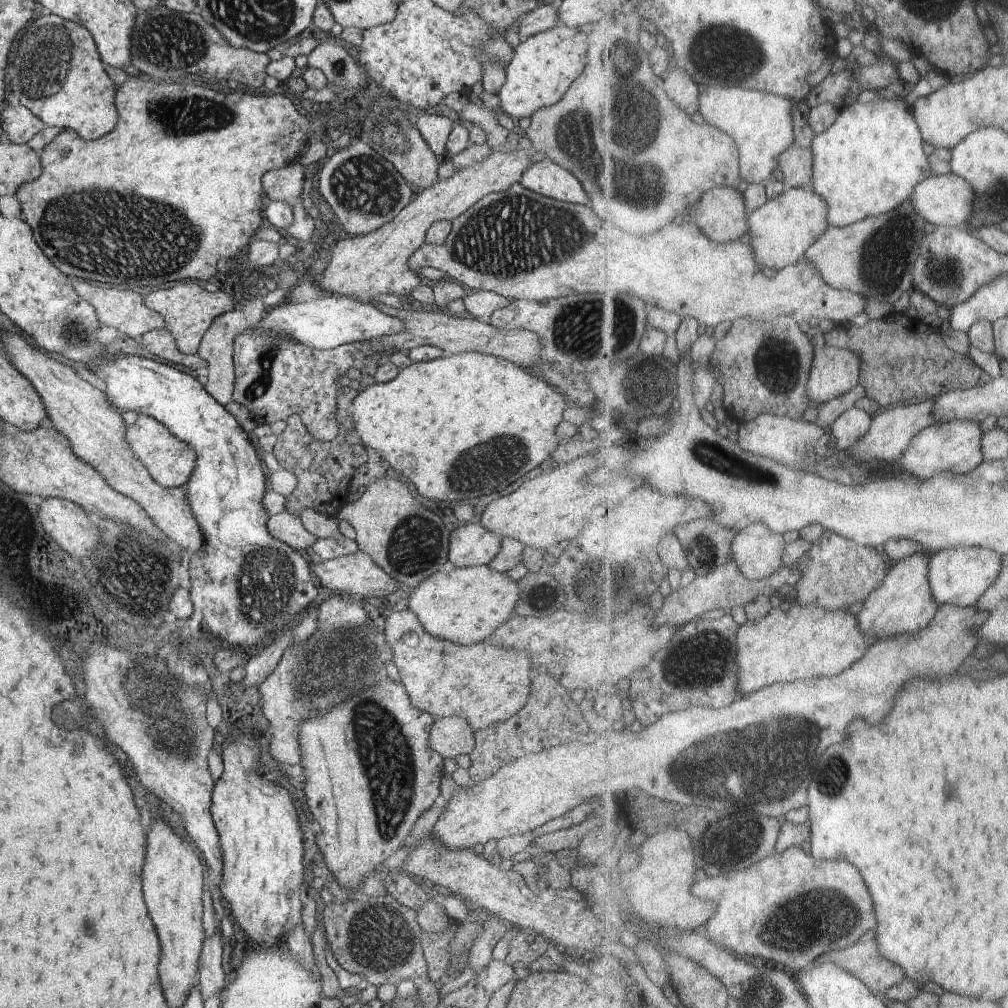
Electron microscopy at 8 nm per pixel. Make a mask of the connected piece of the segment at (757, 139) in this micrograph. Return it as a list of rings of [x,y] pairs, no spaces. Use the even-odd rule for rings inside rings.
[[[743,87],[710,88],[701,97],[701,113],[704,121],[714,124],[728,132],[739,144],[741,151],[741,168],[743,179],[749,184],[768,183],[773,180],[772,174],[778,170],[780,158],[797,142],[795,130],[795,101],[789,97],[770,93],[769,91],[758,91],[757,89],[746,89]]]

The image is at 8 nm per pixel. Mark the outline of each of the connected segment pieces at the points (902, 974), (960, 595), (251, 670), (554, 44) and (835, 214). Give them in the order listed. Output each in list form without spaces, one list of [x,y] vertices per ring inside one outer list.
[[[872,930],[872,934],[866,934],[864,940],[860,940],[858,944],[844,950],[830,952],[830,954],[826,954],[824,958],[818,960],[818,964],[826,964],[826,962],[836,962],[836,964],[840,964],[843,968],[850,970],[862,979],[876,995],[884,996],[889,989],[900,985],[908,977],[907,971],[900,964],[889,960],[881,952],[878,930]]]
[[[961,547],[932,554],[931,584],[940,605],[947,603],[974,607],[996,585],[1004,569],[1005,558],[987,547]]]
[[[294,627],[283,629],[269,647],[261,653],[254,651],[251,653],[250,660],[244,666],[246,676],[242,679],[242,686],[254,688],[254,686],[260,686],[268,678],[268,674],[278,667],[278,662],[281,662],[280,656],[291,644],[293,630]]]
[[[558,23],[549,30],[526,39],[516,48],[507,67],[507,80],[498,93],[500,109],[512,120],[532,117],[538,110],[559,102],[566,90],[585,70],[587,38],[585,29],[572,29]]]
[[[904,98],[856,103],[841,110],[839,120],[827,131],[818,134],[815,150],[815,184],[813,186],[830,204],[830,225],[846,227],[899,209],[914,197],[916,188],[935,173],[931,158],[924,150],[925,137],[916,114],[908,110]]]

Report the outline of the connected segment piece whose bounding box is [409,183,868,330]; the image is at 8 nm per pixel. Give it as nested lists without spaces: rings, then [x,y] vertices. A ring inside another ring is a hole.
[[[520,183],[514,184],[509,190],[500,193],[491,193],[484,196],[481,200],[478,200],[474,206],[468,208],[467,212],[464,212],[461,216],[452,220],[452,231],[448,234],[446,241],[443,244],[428,244],[424,242],[409,259],[409,266],[412,271],[419,273],[424,267],[432,267],[446,273],[447,277],[454,278],[460,284],[464,286],[475,288],[480,290],[494,290],[502,296],[508,298],[526,298],[526,300],[534,300],[534,302],[542,302],[542,300],[550,300],[550,298],[558,298],[558,296],[568,296],[568,294],[576,294],[576,292],[628,292],[628,294],[636,294],[640,296],[644,301],[647,301],[651,306],[658,306],[665,310],[682,314],[682,316],[696,318],[702,325],[705,325],[710,330],[722,322],[731,321],[736,324],[738,321],[745,317],[750,317],[756,321],[772,321],[777,317],[783,317],[788,315],[789,317],[795,317],[798,322],[804,322],[804,320],[810,321],[812,318],[816,318],[819,321],[833,319],[838,324],[848,323],[849,321],[855,321],[858,317],[863,316],[866,308],[868,308],[868,298],[864,298],[862,294],[841,290],[831,286],[820,273],[820,270],[808,262],[803,260],[801,263],[797,263],[788,266],[786,269],[779,271],[775,278],[770,278],[768,274],[764,274],[759,260],[757,258],[755,248],[752,244],[746,244],[746,242],[728,242],[720,243],[712,238],[709,238],[699,226],[698,221],[686,219],[684,223],[672,224],[666,226],[664,230],[660,230],[658,234],[652,234],[652,236],[632,236],[630,232],[622,230],[622,228],[616,228],[614,224],[612,226],[606,226],[606,224],[600,224],[600,220],[586,208],[586,206],[576,206],[576,204],[566,204],[566,202],[558,202],[558,200],[552,200],[552,198],[544,198],[544,196],[538,196],[533,191],[522,187]],[[576,218],[582,222],[588,238],[582,240],[582,244],[578,246],[576,250]]]

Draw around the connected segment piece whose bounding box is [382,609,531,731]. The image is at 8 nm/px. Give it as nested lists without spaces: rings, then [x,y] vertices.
[[[409,609],[402,612],[388,612],[384,616],[388,617],[382,625],[384,626],[382,634],[385,634],[385,641],[394,651],[392,662],[398,667],[400,680],[410,703],[417,710],[432,716],[434,721],[448,717],[461,717],[469,723],[473,731],[490,729],[506,722],[510,716],[514,716],[528,700],[531,685],[528,678],[528,670],[530,670],[528,653],[508,652],[508,649],[504,647],[490,644],[489,640],[476,645],[459,646],[452,642],[442,641],[440,638],[433,638],[425,632],[416,614]]]

